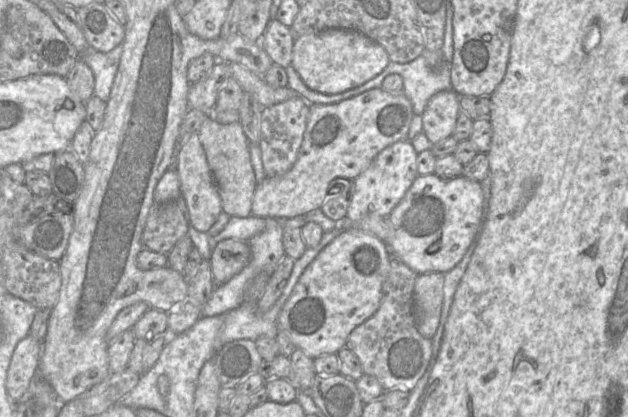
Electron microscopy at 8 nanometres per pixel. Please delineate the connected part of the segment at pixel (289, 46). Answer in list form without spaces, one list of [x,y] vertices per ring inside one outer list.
[[[278,19],[269,21],[260,45],[266,51],[273,64],[287,68],[291,65],[295,38],[290,27]]]

